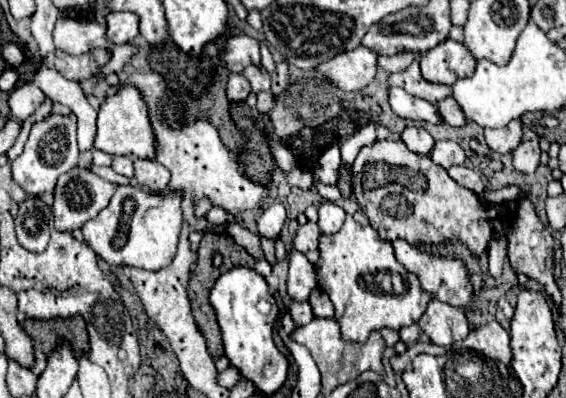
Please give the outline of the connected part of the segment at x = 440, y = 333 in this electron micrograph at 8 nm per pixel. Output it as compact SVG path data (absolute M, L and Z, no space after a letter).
M431 300L427 304L427 310L417 324L437 346L451 346L469 334L465 312L449 304L441 304L439 300Z

